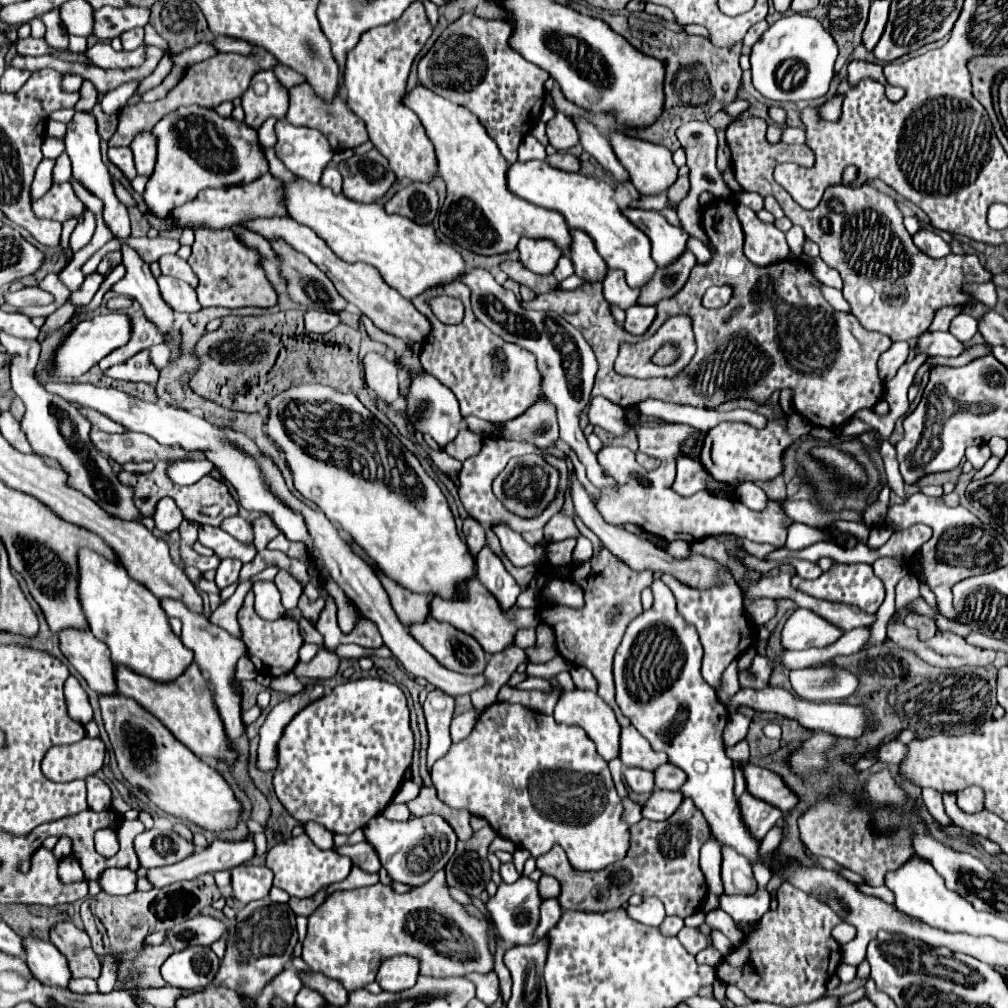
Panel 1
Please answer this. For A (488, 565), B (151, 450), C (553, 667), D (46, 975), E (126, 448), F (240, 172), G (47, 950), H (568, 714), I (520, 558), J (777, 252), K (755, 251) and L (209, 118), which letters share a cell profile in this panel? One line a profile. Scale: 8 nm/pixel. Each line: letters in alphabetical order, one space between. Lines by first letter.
A
B E
C
D G
F L
H
I
J K

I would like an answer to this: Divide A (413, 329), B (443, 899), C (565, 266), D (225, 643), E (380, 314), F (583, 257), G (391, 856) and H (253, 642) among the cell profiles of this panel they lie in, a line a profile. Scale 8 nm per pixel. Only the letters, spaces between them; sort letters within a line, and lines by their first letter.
A E
B
C
D
F
G
H

